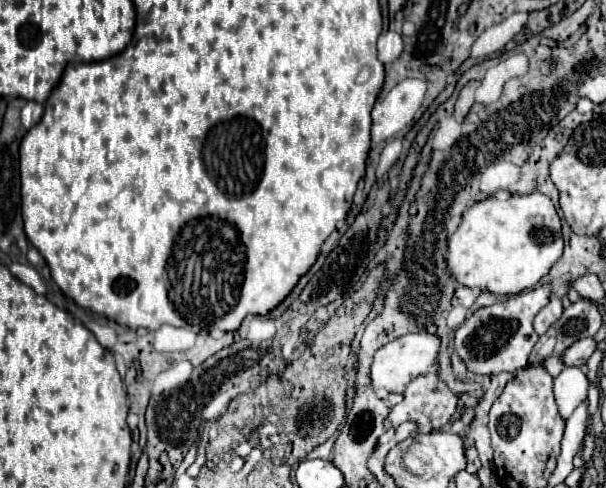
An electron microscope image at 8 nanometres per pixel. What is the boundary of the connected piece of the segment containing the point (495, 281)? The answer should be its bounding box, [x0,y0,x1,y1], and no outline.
[447,193,563,295]

